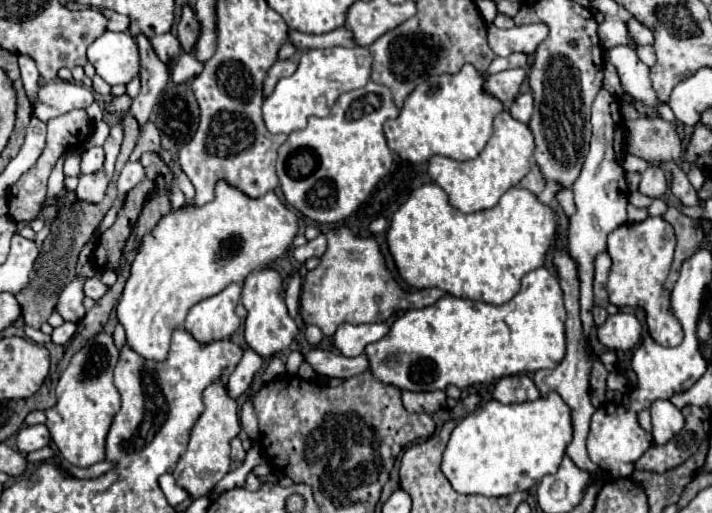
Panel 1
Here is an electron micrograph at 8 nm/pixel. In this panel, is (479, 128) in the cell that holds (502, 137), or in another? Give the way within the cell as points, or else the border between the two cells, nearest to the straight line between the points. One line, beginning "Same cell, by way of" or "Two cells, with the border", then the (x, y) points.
Two cells, with the border (427, 165), (429, 159), (435, 157), (435, 155), (450, 157), (460, 162), (475, 159), (493, 136), (495, 117), (506, 108)

